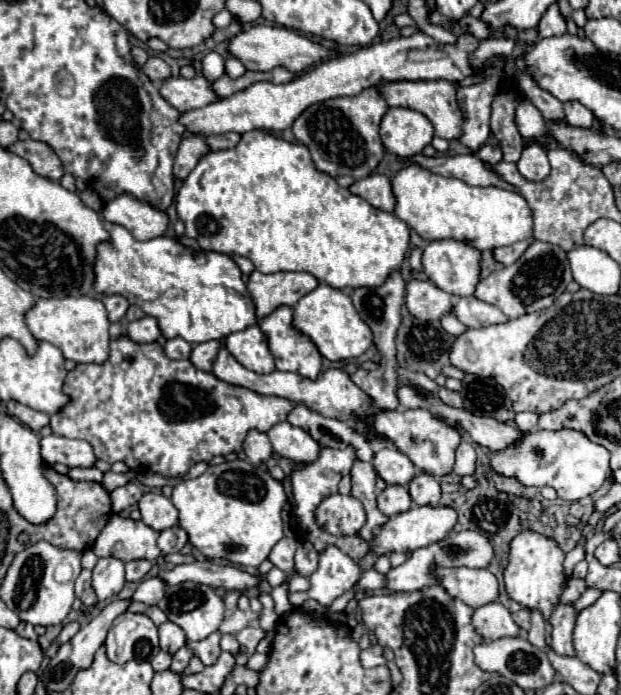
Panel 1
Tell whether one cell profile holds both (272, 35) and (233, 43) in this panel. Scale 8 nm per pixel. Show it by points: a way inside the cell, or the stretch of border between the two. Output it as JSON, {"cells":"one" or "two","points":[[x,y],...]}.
{"cells":"one","points":[[252,38]]}

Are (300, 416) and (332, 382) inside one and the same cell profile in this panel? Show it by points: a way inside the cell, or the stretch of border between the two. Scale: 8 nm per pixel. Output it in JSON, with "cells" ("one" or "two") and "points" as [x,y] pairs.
{"cells":"two","points":[[296,403],[303,404],[312,412],[317,412],[322,416],[353,424],[358,434],[362,434],[362,436],[371,440],[371,443],[375,445]]}

